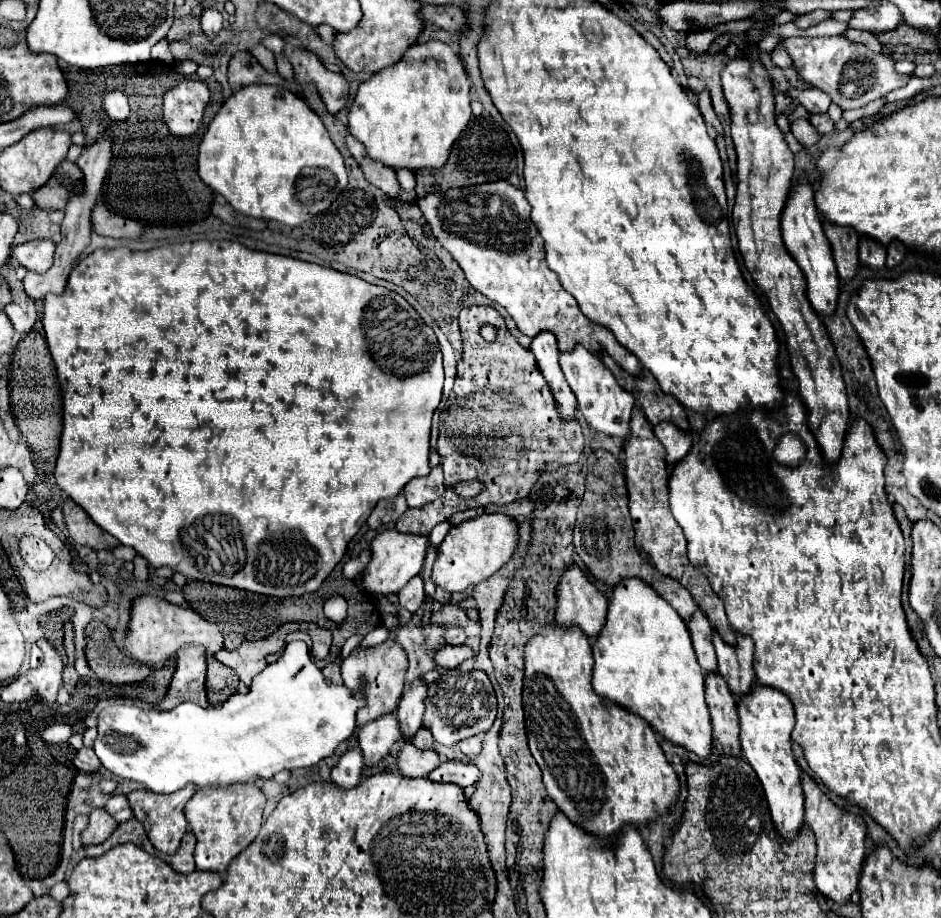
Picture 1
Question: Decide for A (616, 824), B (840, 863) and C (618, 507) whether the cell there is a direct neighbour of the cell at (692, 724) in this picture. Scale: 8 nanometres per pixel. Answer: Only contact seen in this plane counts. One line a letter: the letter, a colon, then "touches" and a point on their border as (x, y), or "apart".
A: touches (614, 702)
B: apart
C: touches (656, 592)

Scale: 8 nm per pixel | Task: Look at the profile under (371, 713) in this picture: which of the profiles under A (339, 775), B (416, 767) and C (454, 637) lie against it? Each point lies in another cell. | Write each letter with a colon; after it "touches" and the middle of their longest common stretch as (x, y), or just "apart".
A: apart
B: apart
C: apart

